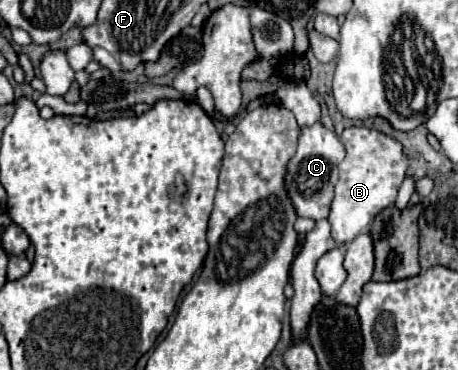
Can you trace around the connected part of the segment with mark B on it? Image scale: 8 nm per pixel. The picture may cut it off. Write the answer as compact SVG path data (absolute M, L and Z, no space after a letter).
M351 126L345 128L339 138L347 154L345 160L339 164L339 182L335 186L329 224L333 240L337 244L347 244L357 234L361 234L381 210L395 202L397 190L409 168L409 158L405 156L399 140L375 128Z

